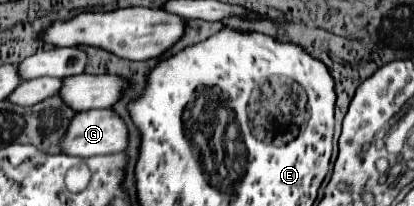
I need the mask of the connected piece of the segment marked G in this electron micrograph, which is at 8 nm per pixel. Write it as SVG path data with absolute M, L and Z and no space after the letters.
M91 109L75 113L63 139L61 153L71 157L111 155L127 145L127 127L111 109Z

